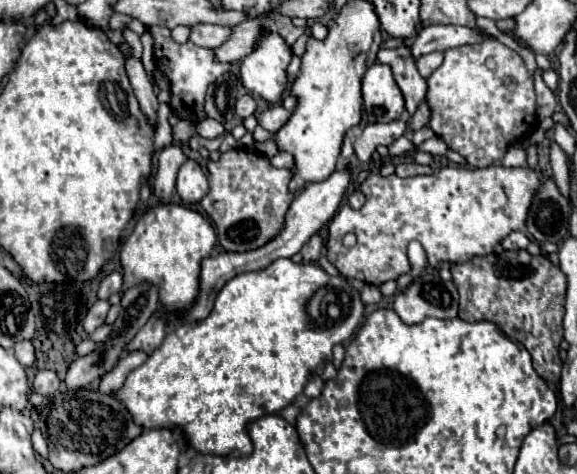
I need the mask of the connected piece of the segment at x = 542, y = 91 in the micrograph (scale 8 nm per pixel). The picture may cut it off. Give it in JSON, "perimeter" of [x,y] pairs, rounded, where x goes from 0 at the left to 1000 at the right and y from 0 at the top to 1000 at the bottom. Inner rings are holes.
{"perimeter":[[[938,146],[929,148],[929,158],[925,158],[925,175],[929,175],[929,243],[936,251],[946,251],[960,238],[967,213],[964,213],[964,200],[946,184],[946,175],[939,171],[941,150]]]}

